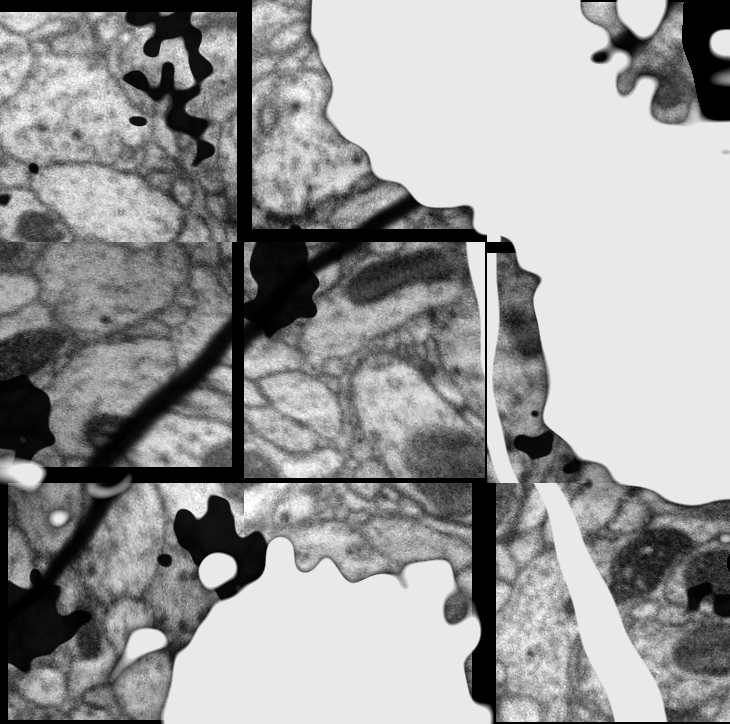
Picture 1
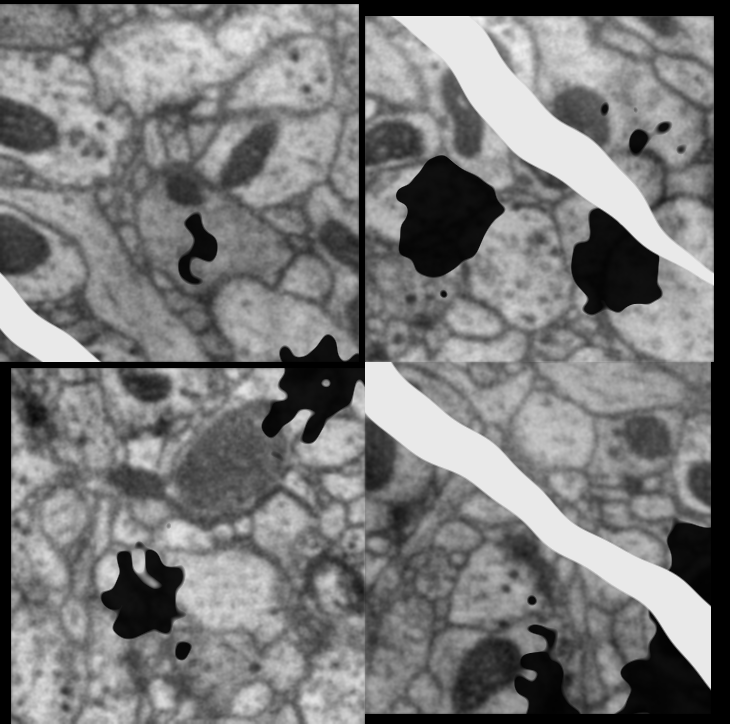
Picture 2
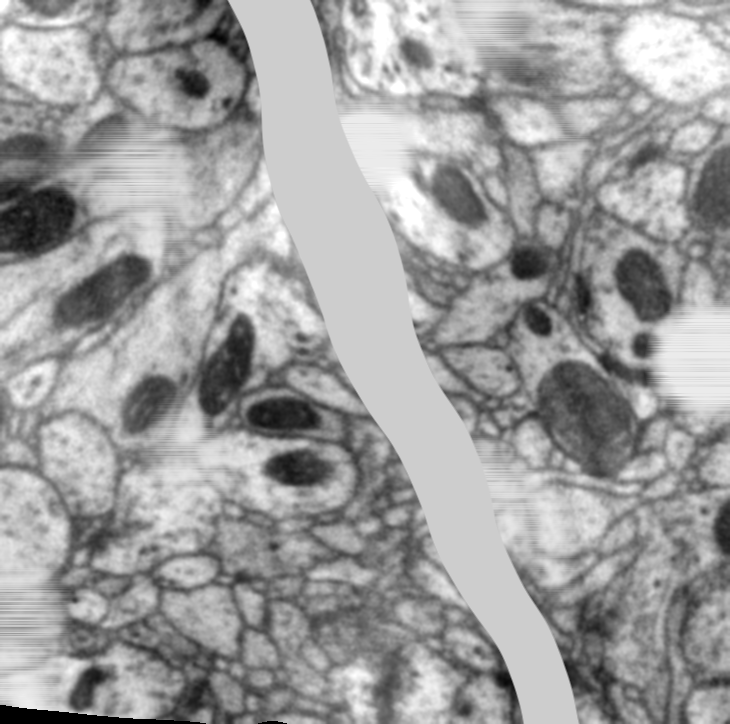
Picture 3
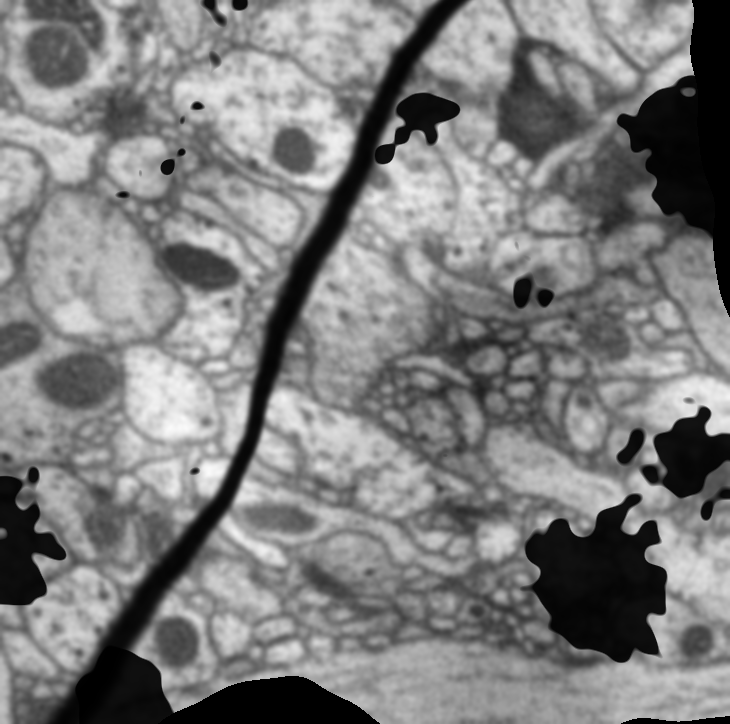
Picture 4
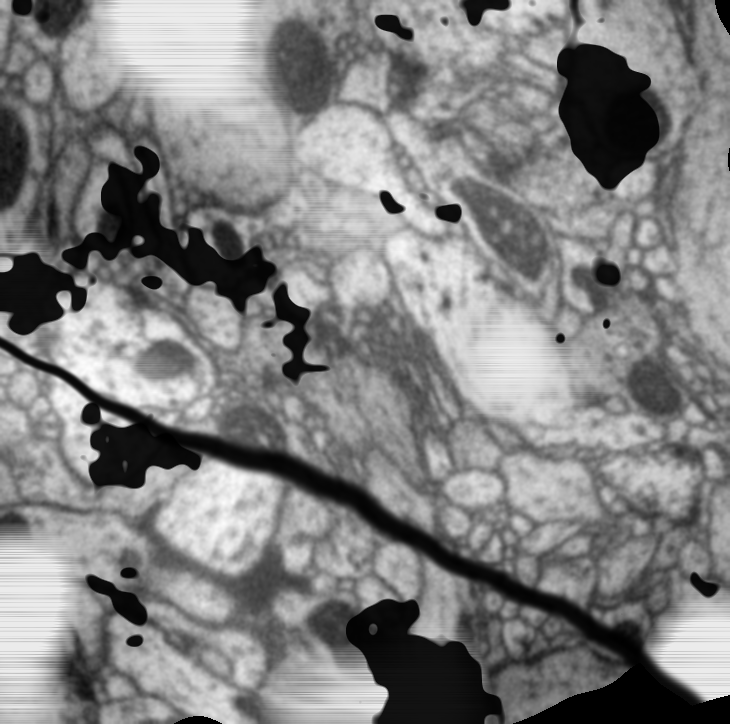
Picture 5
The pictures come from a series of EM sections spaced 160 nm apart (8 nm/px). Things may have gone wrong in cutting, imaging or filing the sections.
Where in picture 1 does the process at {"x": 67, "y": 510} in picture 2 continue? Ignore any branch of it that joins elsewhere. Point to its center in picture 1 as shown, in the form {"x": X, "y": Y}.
{"x": 635, "y": 515}

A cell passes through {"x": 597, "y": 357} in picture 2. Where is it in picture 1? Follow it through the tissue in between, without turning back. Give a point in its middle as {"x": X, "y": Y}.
{"x": 43, "y": 687}

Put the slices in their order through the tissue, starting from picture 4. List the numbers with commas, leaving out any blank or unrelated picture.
4, 5, 1, 3, 2

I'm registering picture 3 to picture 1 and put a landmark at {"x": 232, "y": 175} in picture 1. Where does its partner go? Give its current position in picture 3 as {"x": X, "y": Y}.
{"x": 350, "y": 33}

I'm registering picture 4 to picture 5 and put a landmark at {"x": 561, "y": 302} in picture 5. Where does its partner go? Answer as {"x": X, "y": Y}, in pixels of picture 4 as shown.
{"x": 353, "y": 549}

